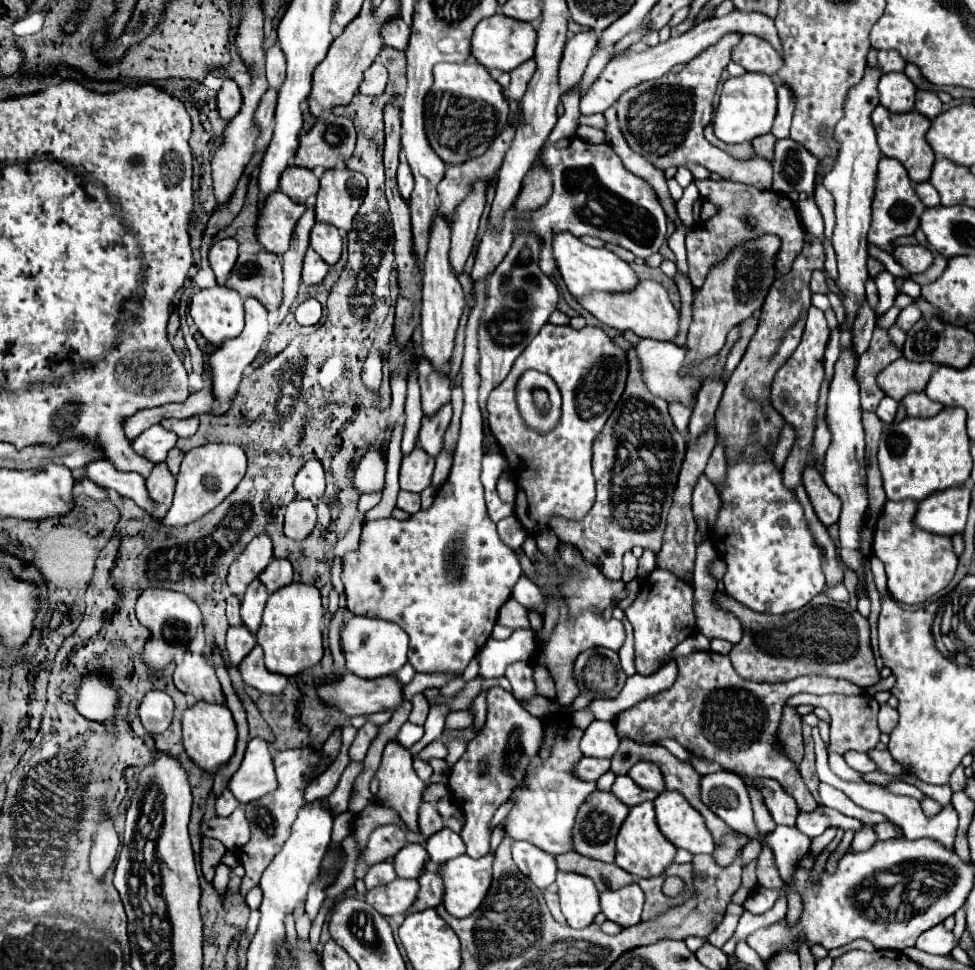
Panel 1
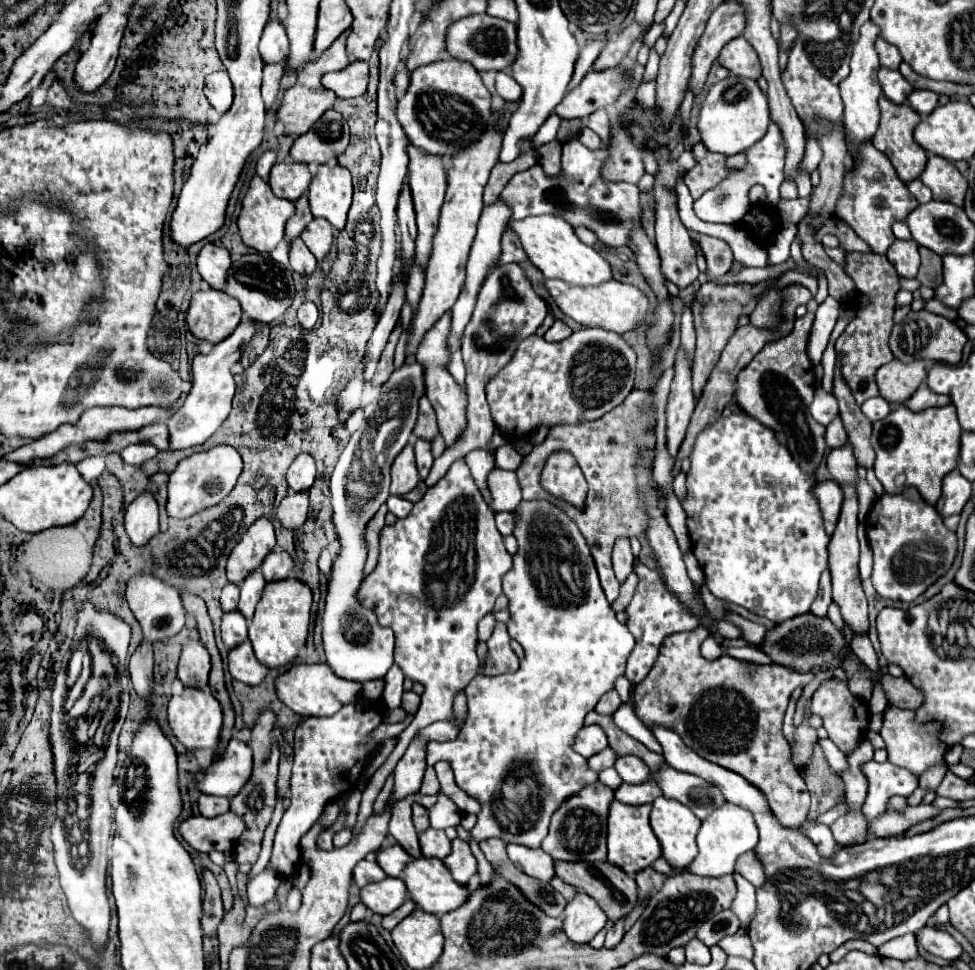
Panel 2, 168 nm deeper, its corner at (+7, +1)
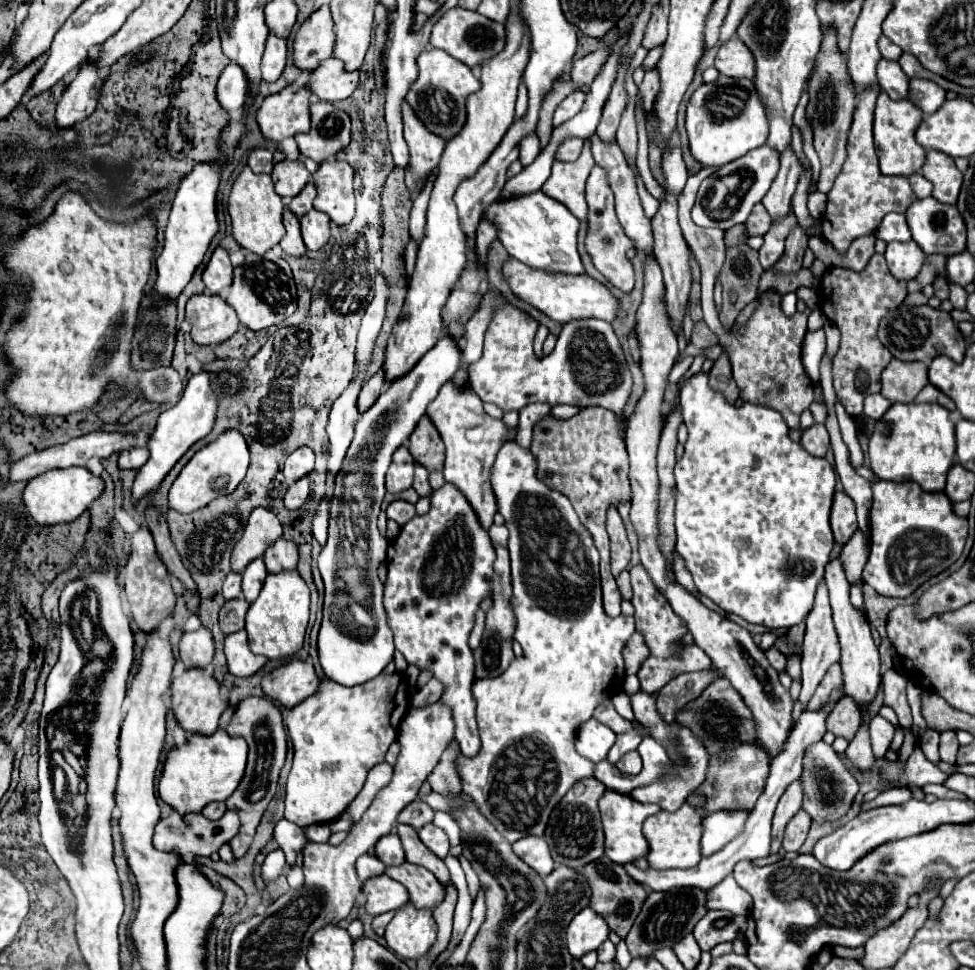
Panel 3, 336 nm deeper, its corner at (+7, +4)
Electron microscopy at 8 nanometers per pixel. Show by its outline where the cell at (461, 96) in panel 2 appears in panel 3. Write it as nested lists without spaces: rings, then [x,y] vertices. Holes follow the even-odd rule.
[[[426,49],[418,55],[418,77],[410,85],[406,101],[412,105],[420,121],[436,135],[450,139],[460,133],[466,123],[466,97],[480,89],[480,81],[474,77],[468,65],[450,57],[446,51]]]

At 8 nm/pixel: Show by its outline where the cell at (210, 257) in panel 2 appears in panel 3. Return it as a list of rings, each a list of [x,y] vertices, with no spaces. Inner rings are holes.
[[[218,247],[212,253],[212,257],[202,273],[202,281],[204,281],[206,289],[212,291],[214,295],[220,295],[226,287],[232,285],[232,263],[230,263],[228,253],[222,247]]]

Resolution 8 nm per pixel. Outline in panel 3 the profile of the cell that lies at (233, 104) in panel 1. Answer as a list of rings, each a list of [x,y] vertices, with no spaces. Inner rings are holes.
[[[230,63],[224,71],[222,77],[218,79],[218,101],[220,105],[234,117],[238,119],[242,113],[242,107],[248,99],[248,77],[242,69],[238,69],[236,63]]]

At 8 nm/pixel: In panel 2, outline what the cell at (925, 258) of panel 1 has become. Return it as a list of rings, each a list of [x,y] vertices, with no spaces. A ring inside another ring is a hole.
[[[896,240],[888,252],[888,260],[896,268],[896,272],[904,278],[914,278],[918,268],[920,268],[920,254],[918,254],[918,244],[914,240]]]

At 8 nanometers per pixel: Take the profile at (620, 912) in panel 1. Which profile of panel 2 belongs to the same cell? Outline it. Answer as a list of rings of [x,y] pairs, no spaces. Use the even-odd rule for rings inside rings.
[[[622,916],[622,918],[616,920],[614,926],[608,930],[608,934],[606,934],[606,942],[604,942],[606,948],[614,948],[614,946],[622,940],[622,936],[624,936],[624,926],[626,926],[626,918],[628,918],[628,916]]]

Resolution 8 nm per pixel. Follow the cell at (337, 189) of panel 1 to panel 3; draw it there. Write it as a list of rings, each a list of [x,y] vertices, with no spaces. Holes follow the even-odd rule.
[[[324,161],[312,175],[318,195],[314,209],[326,213],[336,225],[346,225],[354,217],[354,169],[346,161]]]

